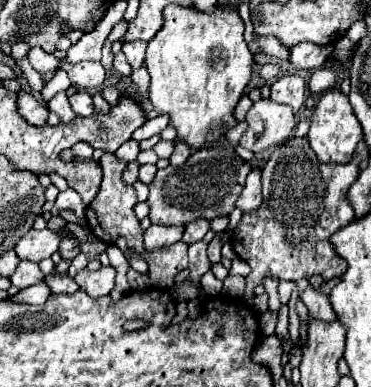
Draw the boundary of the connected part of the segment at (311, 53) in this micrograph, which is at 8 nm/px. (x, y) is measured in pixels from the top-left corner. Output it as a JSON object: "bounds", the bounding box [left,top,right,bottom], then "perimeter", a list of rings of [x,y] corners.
{"bounds":[288,42,334,70],"perimeter":[[[300,42],[294,48],[290,48],[288,60],[296,70],[312,70],[312,68],[320,68],[332,52],[334,52],[332,46],[318,46],[312,42]]]}

